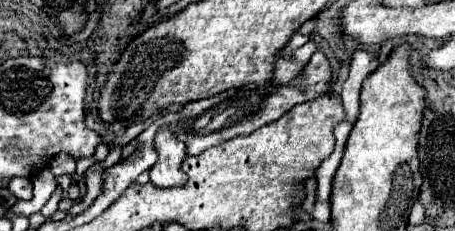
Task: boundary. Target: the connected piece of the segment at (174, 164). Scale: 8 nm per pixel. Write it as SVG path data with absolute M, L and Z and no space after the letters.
M169 125L159 127L153 143L159 159L151 167L149 175L159 187L179 187L187 181L187 175L181 171L181 163L187 157L185 145L171 133Z

